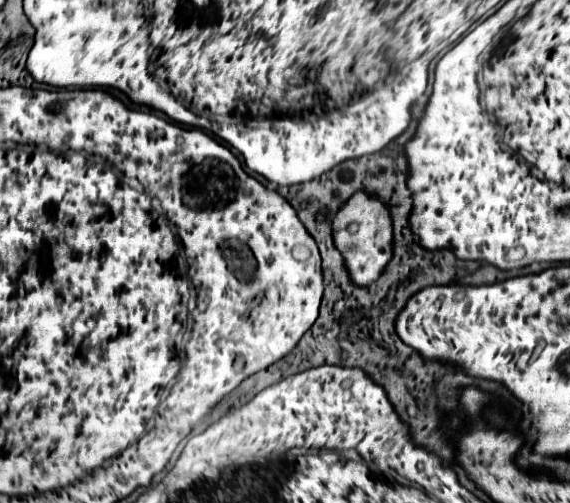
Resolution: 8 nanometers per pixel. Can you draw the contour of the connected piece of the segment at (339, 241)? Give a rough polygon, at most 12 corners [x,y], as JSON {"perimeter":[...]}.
{"perimeter":[[359,191],[333,217],[355,285],[391,259],[391,215]]}

